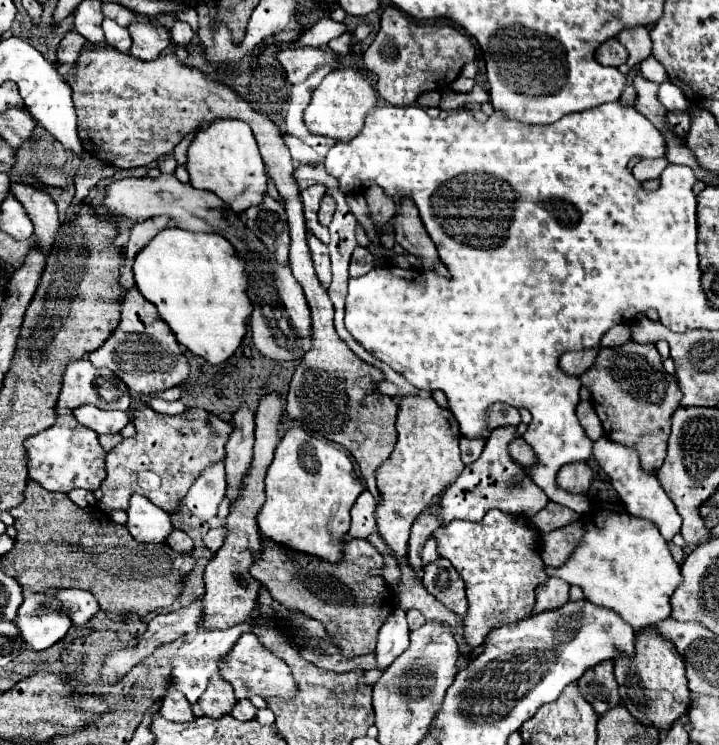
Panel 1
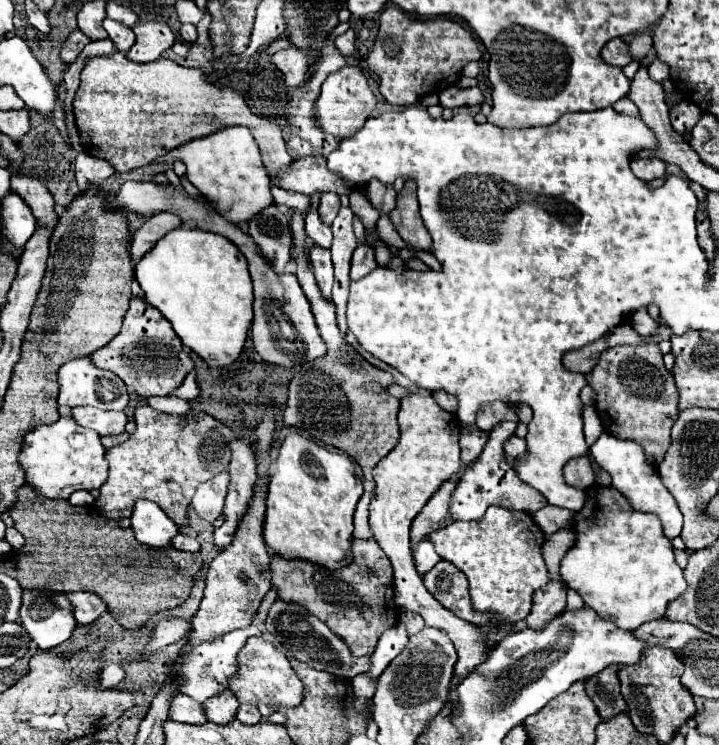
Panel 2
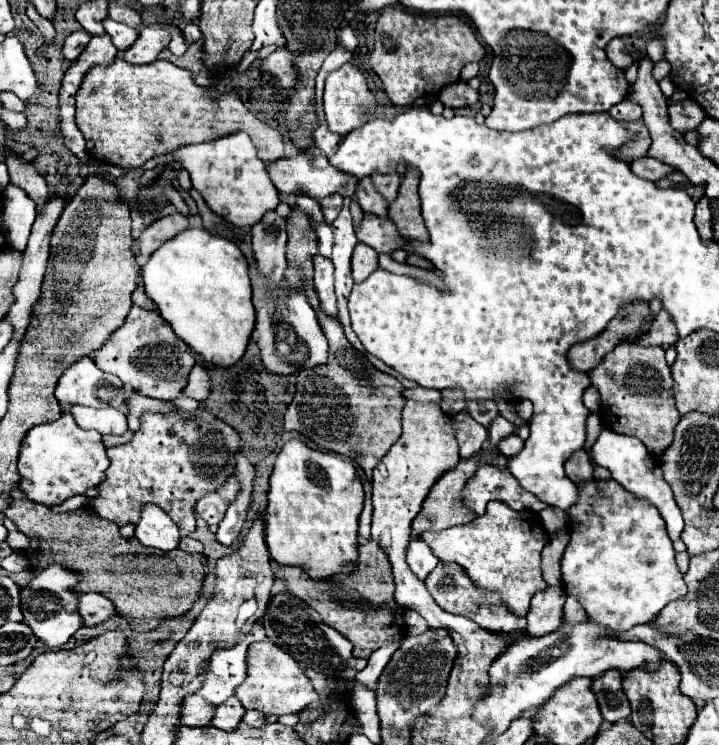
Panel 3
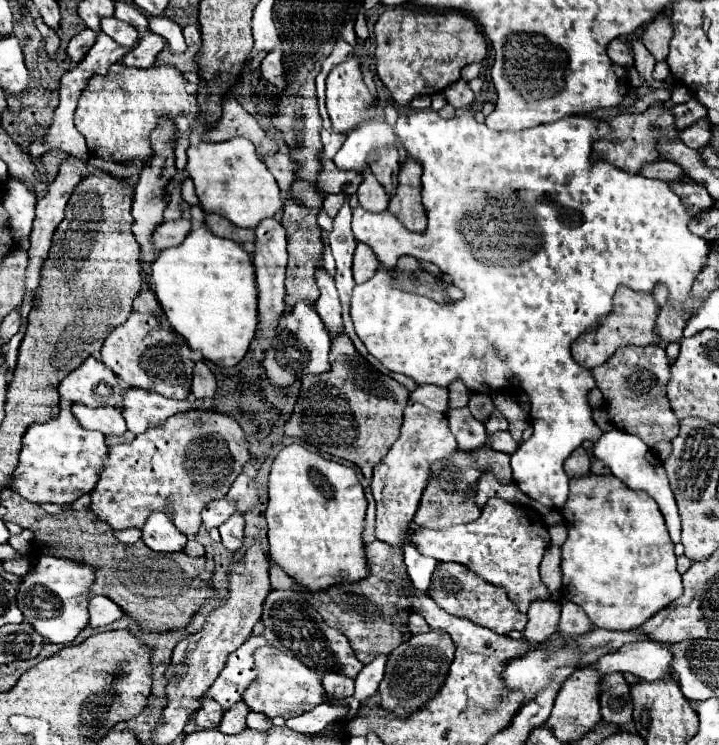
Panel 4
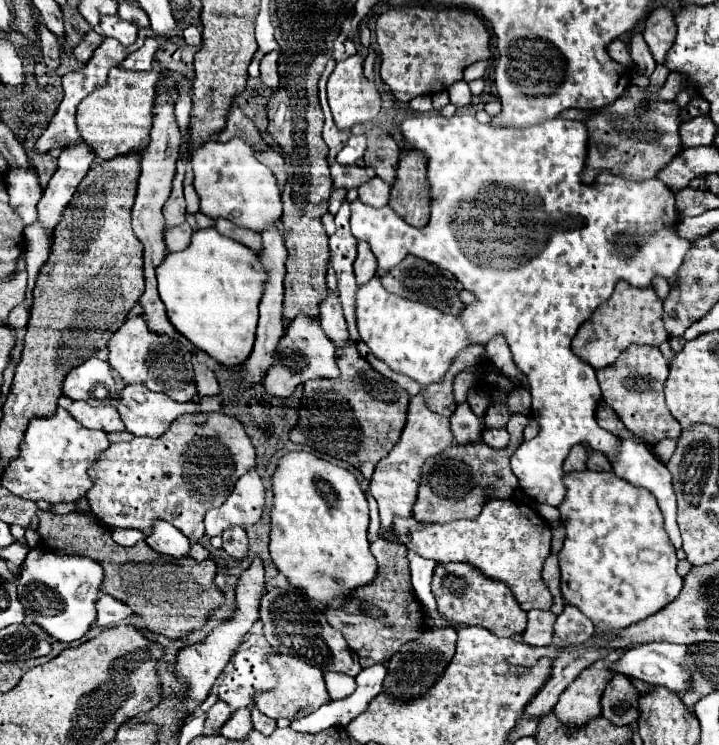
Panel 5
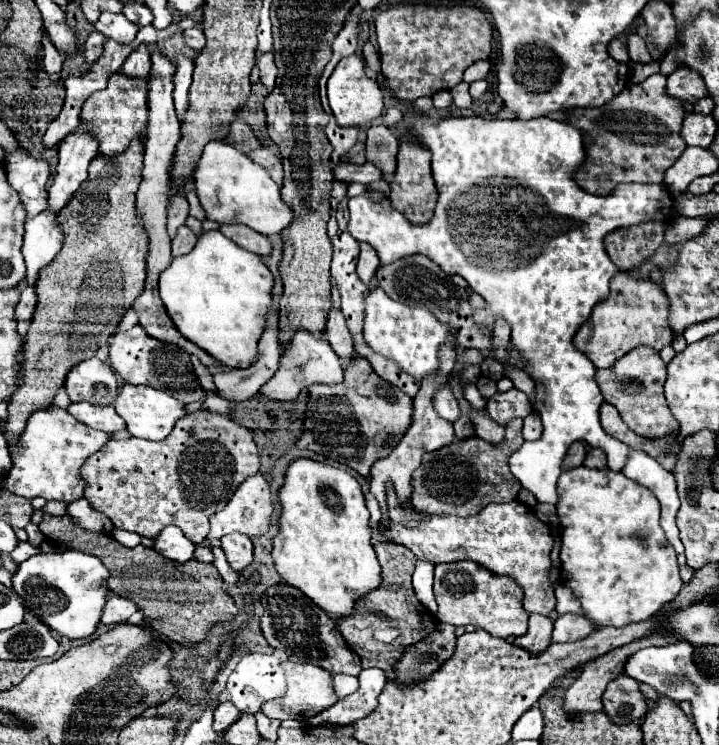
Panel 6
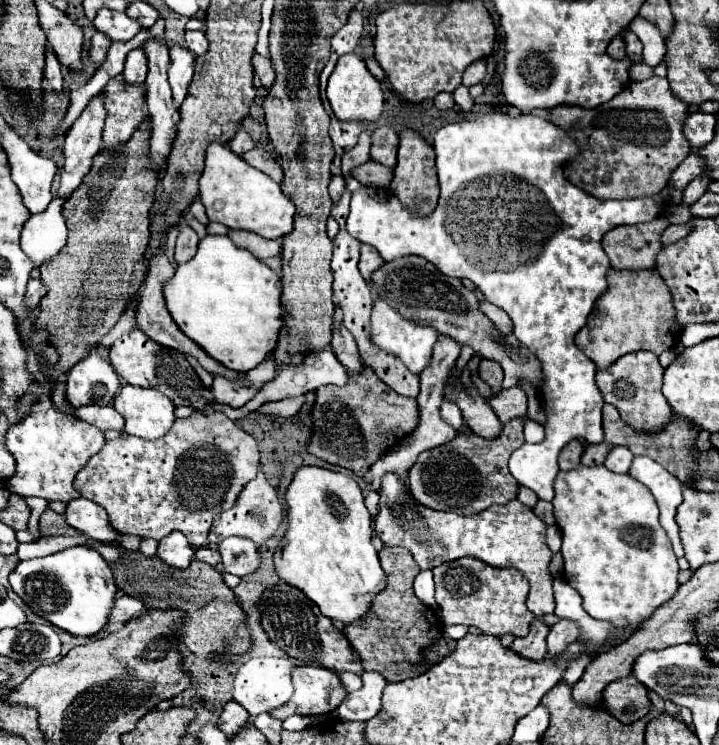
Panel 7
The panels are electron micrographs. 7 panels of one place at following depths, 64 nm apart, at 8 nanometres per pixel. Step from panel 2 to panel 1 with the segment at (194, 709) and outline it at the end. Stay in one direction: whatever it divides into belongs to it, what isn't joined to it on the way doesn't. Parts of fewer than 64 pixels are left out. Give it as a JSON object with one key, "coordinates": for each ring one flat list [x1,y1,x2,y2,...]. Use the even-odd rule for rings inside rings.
{"coordinates":[[170,690,164,696,162,708,160,708,160,716,164,716,166,720,174,720,174,722,190,722,190,720,194,720,190,702,178,690]]}

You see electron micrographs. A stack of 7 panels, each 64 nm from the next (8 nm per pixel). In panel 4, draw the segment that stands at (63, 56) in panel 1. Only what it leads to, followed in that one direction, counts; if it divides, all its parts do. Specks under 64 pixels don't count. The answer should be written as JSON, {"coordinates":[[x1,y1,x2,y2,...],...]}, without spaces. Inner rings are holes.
{"coordinates":[[84,30,84,32,80,32,78,36,74,36,72,40,70,40,70,44,68,44,68,56,70,56,70,60,72,62,80,62,84,56,86,56,86,50,90,50,90,46,94,44,94,38,96,38,98,34,96,32,92,32,92,30]]}

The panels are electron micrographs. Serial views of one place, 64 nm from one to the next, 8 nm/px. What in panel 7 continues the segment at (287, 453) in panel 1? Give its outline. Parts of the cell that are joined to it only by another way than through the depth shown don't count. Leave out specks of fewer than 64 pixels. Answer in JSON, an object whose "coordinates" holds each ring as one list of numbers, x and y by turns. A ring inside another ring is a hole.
{"coordinates":[[316,466,298,468,288,492,288,532,280,540,280,548,274,554,276,572,288,584,300,588,312,602,318,604,326,618,344,626,358,622,370,612,376,594,386,588,386,574,380,566,378,552,372,546,372,516,364,506,360,486,342,472,332,472]]}

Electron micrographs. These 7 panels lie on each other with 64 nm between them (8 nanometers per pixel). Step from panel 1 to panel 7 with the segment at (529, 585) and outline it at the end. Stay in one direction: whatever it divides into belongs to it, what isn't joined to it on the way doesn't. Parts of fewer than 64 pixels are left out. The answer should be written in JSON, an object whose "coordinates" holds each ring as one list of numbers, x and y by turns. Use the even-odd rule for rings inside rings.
{"coordinates":[[384,474,378,504,378,518,374,520,378,538,384,546,402,546,410,550,422,570,432,570,464,554,470,554,494,568,510,566,520,570,530,582,530,594,526,602,528,608,538,618,554,610,552,574,548,570,552,550,544,542,546,524,520,500,512,500,504,506,490,506,484,512,472,516,458,516,452,512,430,510,428,506,414,502,406,480,398,478,398,474]]}

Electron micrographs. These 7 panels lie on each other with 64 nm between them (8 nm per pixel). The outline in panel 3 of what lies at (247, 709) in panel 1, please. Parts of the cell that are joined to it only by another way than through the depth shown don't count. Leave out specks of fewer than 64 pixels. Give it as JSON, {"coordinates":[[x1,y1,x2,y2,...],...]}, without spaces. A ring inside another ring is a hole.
{"coordinates":[[248,710,246,716,244,716,244,722,248,726,254,726,254,728,260,728,266,724,266,716,262,712,256,712,256,710]]}

